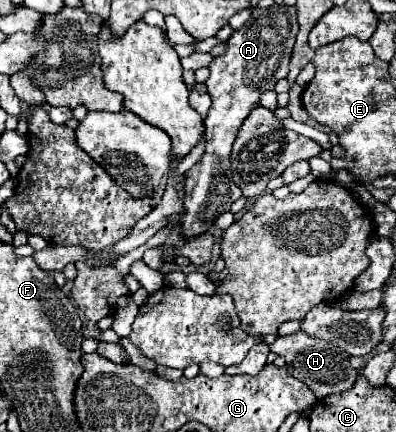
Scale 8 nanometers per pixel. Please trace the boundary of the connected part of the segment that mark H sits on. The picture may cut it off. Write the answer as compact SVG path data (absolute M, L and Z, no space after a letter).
M302 331L294 333L294 335L278 337L270 345L270 351L286 357L286 367L290 369L290 375L294 375L302 383L310 385L310 389L314 391L314 395L318 399L350 389L354 385L356 377L358 377L356 369L350 365L350 355L346 351L340 351L336 345L330 345L328 341L322 341L322 339L316 339L316 337L310 337Z

